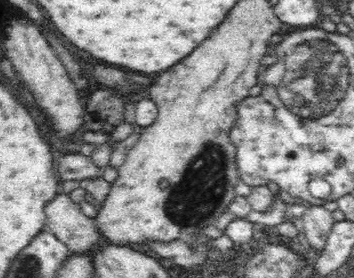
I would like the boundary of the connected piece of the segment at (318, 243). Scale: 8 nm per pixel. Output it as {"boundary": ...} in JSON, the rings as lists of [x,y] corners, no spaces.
{"boundary":[[[311,205],[304,209],[301,219],[303,232],[311,248],[322,251],[327,244],[332,225],[336,222],[332,212],[323,205]]]}

